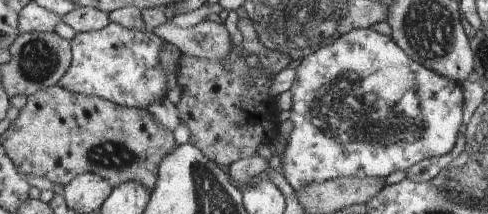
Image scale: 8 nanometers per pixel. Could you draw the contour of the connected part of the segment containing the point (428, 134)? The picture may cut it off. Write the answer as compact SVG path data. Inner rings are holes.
M360 28L351 30L349 33L344 33L337 39L334 44L324 46L314 52L309 57L305 57L297 67L297 77L294 86L291 88L292 107L290 109L290 119L293 121L294 128L288 136L289 143L286 148L286 156L284 162L279 163L279 167L284 171L287 181L292 185L295 191L305 189L312 182L324 182L338 177L348 178L386 178L392 172L398 170L408 170L414 164L432 158L432 156L444 156L448 152L452 152L456 146L460 146L456 142L456 137L466 130L463 124L463 114L465 105L464 87L457 83L454 79L446 78L429 68L426 68L422 63L414 62L405 50L392 38L392 35L384 35L372 28Z

